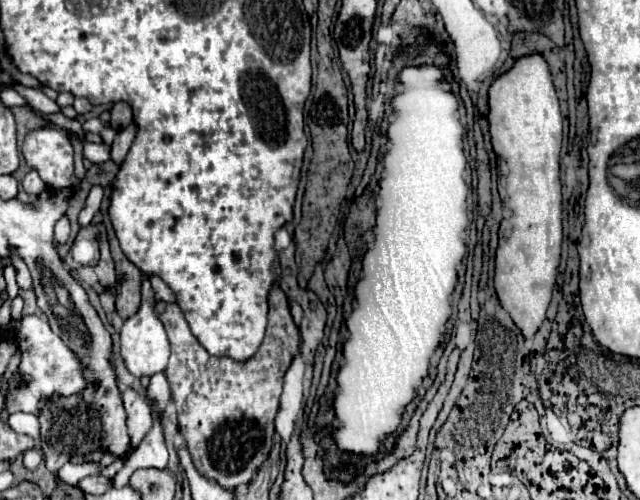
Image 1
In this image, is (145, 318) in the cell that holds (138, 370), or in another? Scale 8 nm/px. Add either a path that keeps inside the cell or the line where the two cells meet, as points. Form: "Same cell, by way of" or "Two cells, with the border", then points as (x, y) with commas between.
Same cell, by way of (139, 344)

